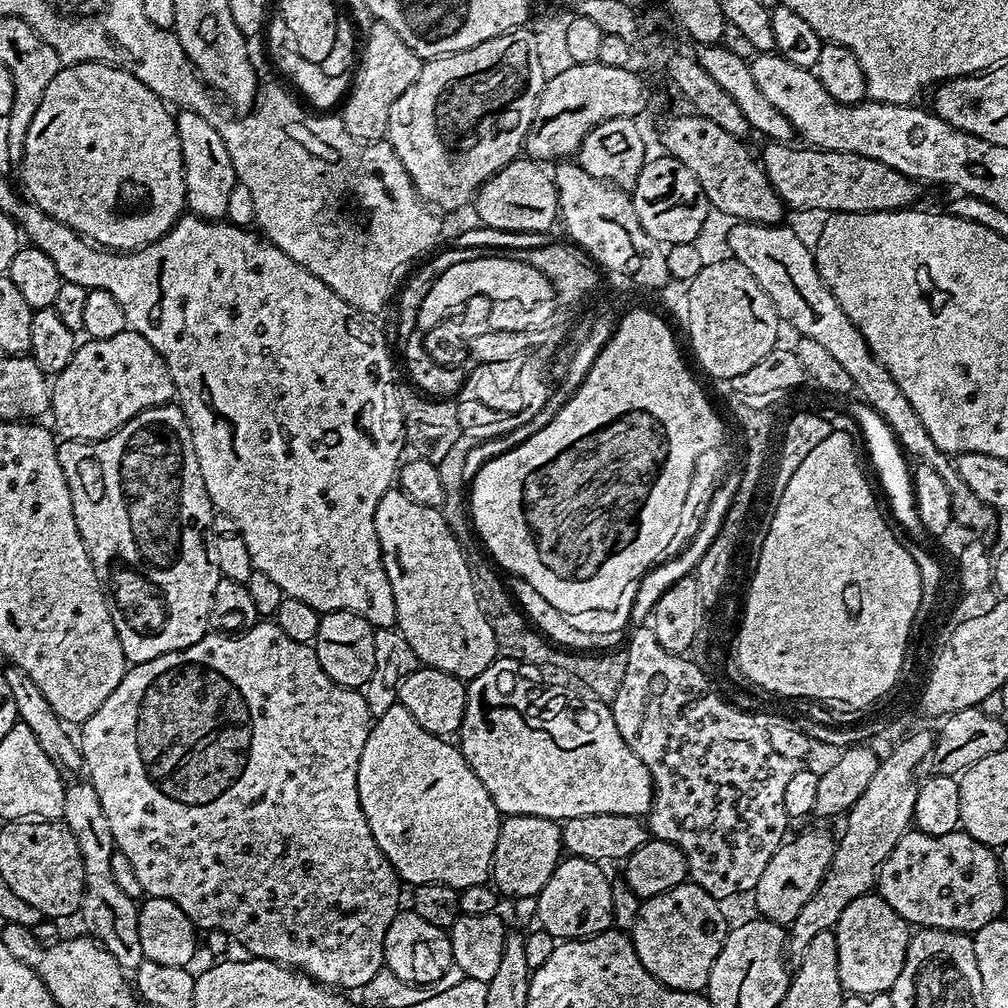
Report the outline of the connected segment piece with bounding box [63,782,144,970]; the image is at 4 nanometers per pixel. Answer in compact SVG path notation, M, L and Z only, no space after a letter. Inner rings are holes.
M90 782L69 783L64 789L63 823L74 834L78 842L80 857L84 863L84 900L80 904L79 915L84 916L84 924L89 933L107 950L125 970L135 970L144 961L142 942L138 942L138 904L133 897L126 895L114 882L110 874L110 858L114 851L110 822L102 802Z

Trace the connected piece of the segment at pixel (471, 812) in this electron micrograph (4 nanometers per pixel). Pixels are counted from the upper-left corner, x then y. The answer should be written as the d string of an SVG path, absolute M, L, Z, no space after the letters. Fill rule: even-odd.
M399 703L390 710L386 710L386 714L375 717L374 723L368 729L366 746L362 748L362 758L358 766L358 794L362 802L362 810L366 814L366 822L374 834L374 842L378 842L382 854L386 854L386 858L392 864L392 869L405 885L415 886L426 882L442 882L459 890L466 886L489 883L492 859L502 823L502 813L497 810L494 798L488 793L488 787L480 781L479 774L468 765L466 758L460 753L459 747L447 739L422 730L422 726L418 726L418 722L414 722L410 710L406 710Z

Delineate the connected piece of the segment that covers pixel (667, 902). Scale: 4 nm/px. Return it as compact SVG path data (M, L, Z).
M685 882L643 901L636 925L630 929L632 945L642 966L646 966L650 975L658 978L668 988L677 988L680 992L700 992L707 989L714 958L718 958L724 945L724 937L730 931L730 924L724 921L724 912L720 908L723 907L709 892L691 882Z

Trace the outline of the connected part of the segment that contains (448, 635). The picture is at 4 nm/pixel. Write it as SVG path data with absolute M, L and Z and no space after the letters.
M393 486L386 490L386 494L382 494L378 502L378 510L374 514L374 530L378 534L386 578L390 578L394 594L398 630L406 638L406 642L414 646L414 654L421 665L437 668L465 682L482 674L482 670L486 670L486 666L490 666L498 656L494 630L482 603L476 597L464 549L450 530L443 511L426 506L403 492L400 487Z

